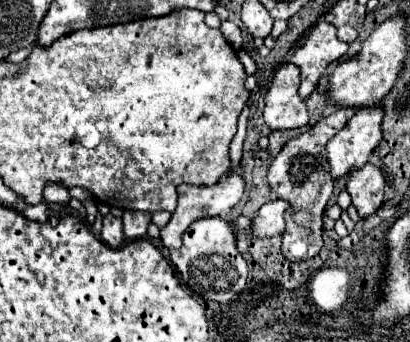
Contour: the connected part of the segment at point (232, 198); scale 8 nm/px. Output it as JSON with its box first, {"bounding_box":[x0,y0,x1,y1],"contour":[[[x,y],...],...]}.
{"bounding_box":[161,166,245,250],"contour":[[[237,166],[223,182],[217,182],[213,186],[195,186],[195,184],[181,184],[177,188],[177,194],[179,194],[179,202],[177,202],[177,210],[175,214],[171,216],[169,224],[165,228],[161,228],[161,242],[163,246],[167,246],[169,250],[173,248],[181,248],[181,236],[183,232],[199,218],[205,218],[205,216],[223,216],[227,218],[231,208],[241,200],[243,196],[243,190],[245,190],[245,182],[243,182],[243,170],[241,166]]]}

